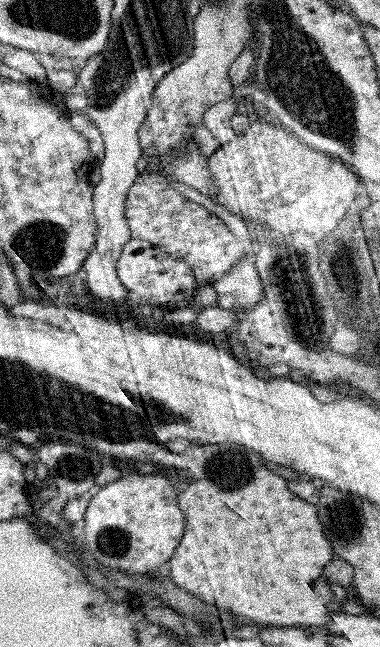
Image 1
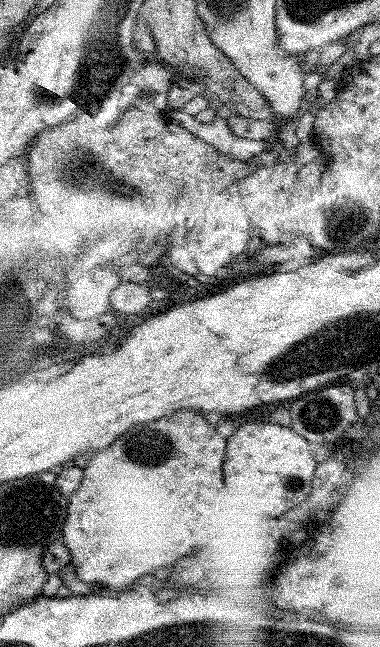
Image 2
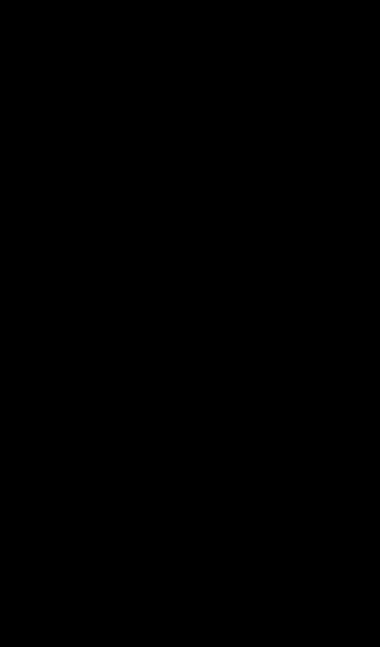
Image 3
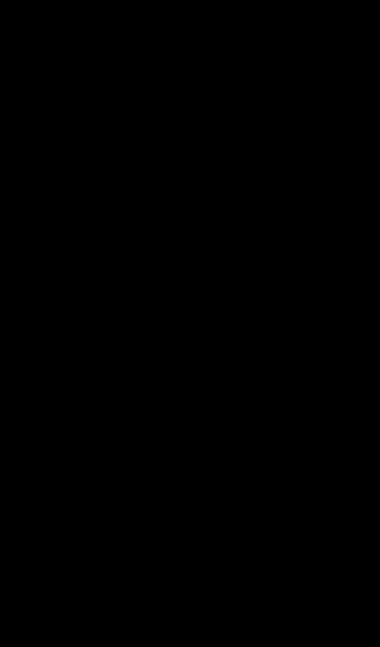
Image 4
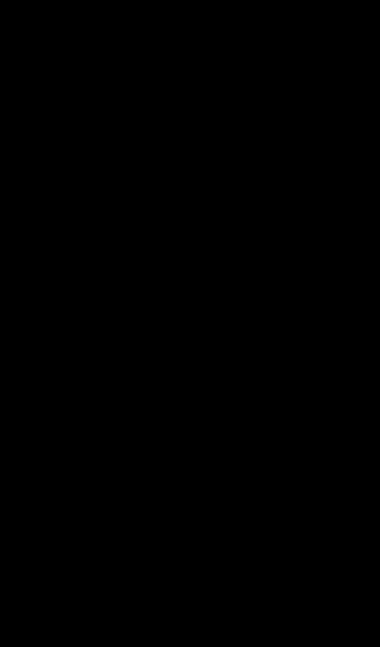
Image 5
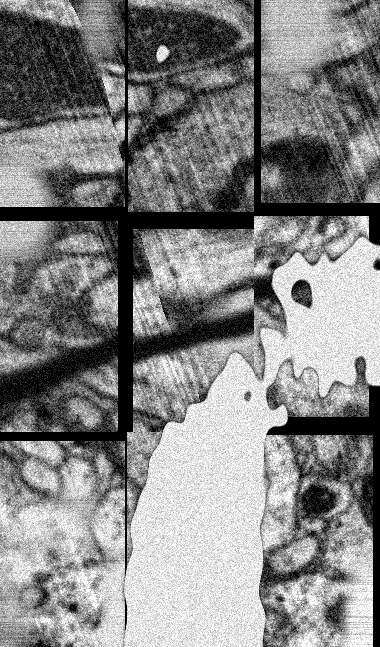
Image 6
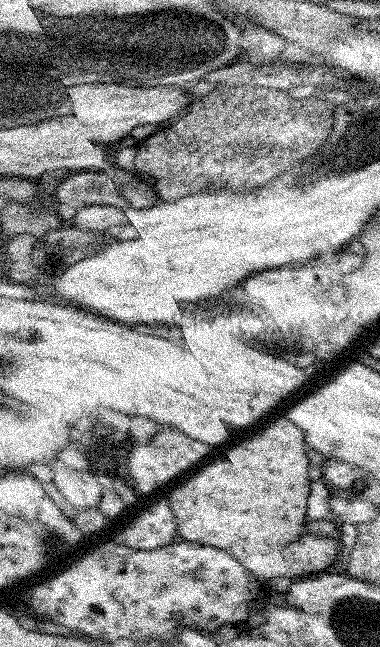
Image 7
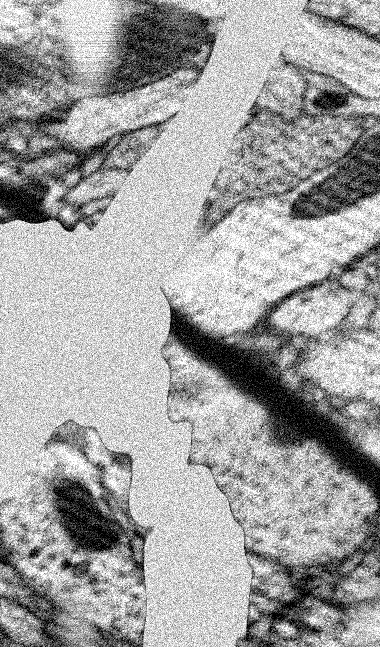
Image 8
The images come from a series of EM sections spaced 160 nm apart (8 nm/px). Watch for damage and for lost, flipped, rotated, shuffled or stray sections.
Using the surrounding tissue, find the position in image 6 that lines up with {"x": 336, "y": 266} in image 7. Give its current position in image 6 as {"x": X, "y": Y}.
{"x": 321, "y": 240}

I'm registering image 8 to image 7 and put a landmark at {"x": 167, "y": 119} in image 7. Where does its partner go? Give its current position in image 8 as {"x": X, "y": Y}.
{"x": 132, "y": 127}

